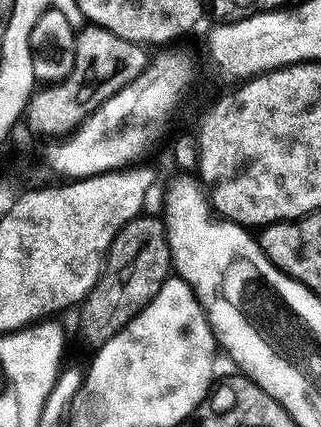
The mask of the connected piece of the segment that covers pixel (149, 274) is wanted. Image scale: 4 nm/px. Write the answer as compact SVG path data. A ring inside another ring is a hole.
M142 213L137 219L128 220L118 230L109 251L106 252L106 262L102 265L96 285L80 304L82 312L78 315L78 331L90 349L103 347L112 337L116 337L116 333L120 333L120 329L124 329L124 325L128 325L128 321L132 321L132 317L136 317L136 313L140 313L140 309L144 309L144 305L148 305L148 301L156 297L164 281L171 278L172 264L165 222L161 218L153 219L146 214Z

